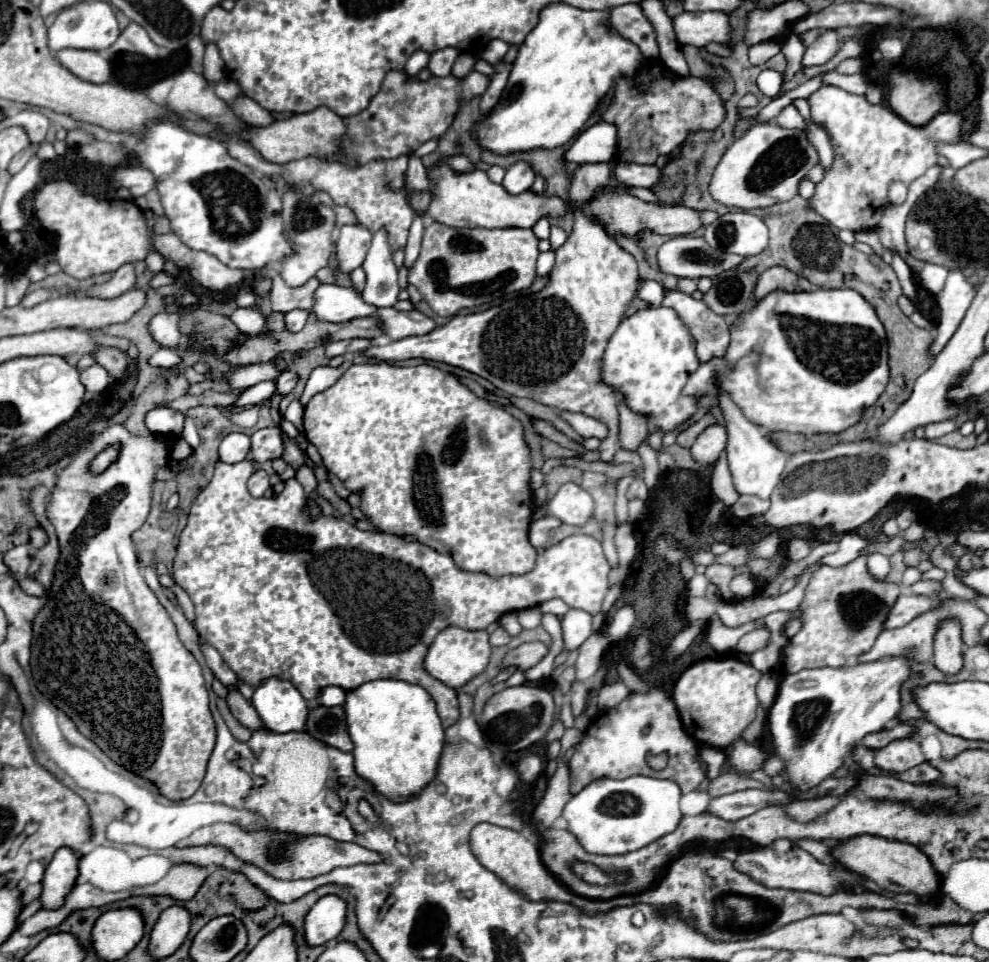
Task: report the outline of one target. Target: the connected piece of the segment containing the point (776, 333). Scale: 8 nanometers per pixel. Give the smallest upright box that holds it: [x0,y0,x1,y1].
[683,288,889,436]

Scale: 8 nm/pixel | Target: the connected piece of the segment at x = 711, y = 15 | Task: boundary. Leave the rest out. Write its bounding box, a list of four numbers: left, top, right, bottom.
[673,12,729,48]

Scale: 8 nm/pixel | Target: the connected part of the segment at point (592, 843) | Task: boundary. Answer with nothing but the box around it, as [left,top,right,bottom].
[563,776,683,854]

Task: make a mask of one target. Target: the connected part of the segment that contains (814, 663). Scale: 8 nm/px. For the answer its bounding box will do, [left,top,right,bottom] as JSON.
[783,556,899,672]

